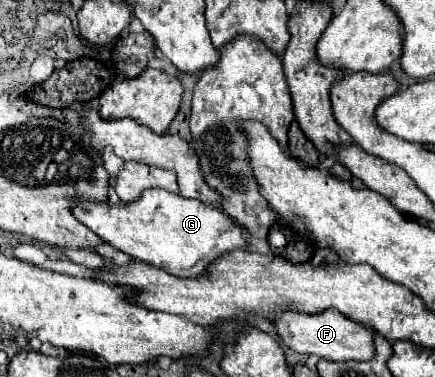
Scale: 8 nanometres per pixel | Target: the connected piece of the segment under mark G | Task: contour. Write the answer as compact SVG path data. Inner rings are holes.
M158 188L144 190L140 200L132 204L120 202L118 206L112 206L110 202L78 202L78 206L74 206L74 216L110 246L182 278L198 278L224 254L236 248L250 248L244 226L236 224L220 208Z

